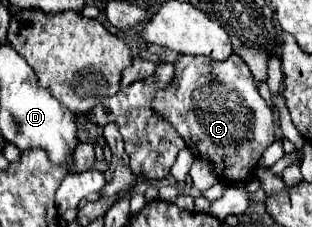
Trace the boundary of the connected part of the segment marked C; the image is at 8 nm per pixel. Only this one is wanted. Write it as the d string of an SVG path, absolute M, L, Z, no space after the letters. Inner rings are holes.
M178 54L172 88L156 92L152 110L178 130L196 158L214 162L214 172L224 182L246 182L262 152L274 142L274 112L258 94L254 76L238 54L222 62L208 60L208 56Z

